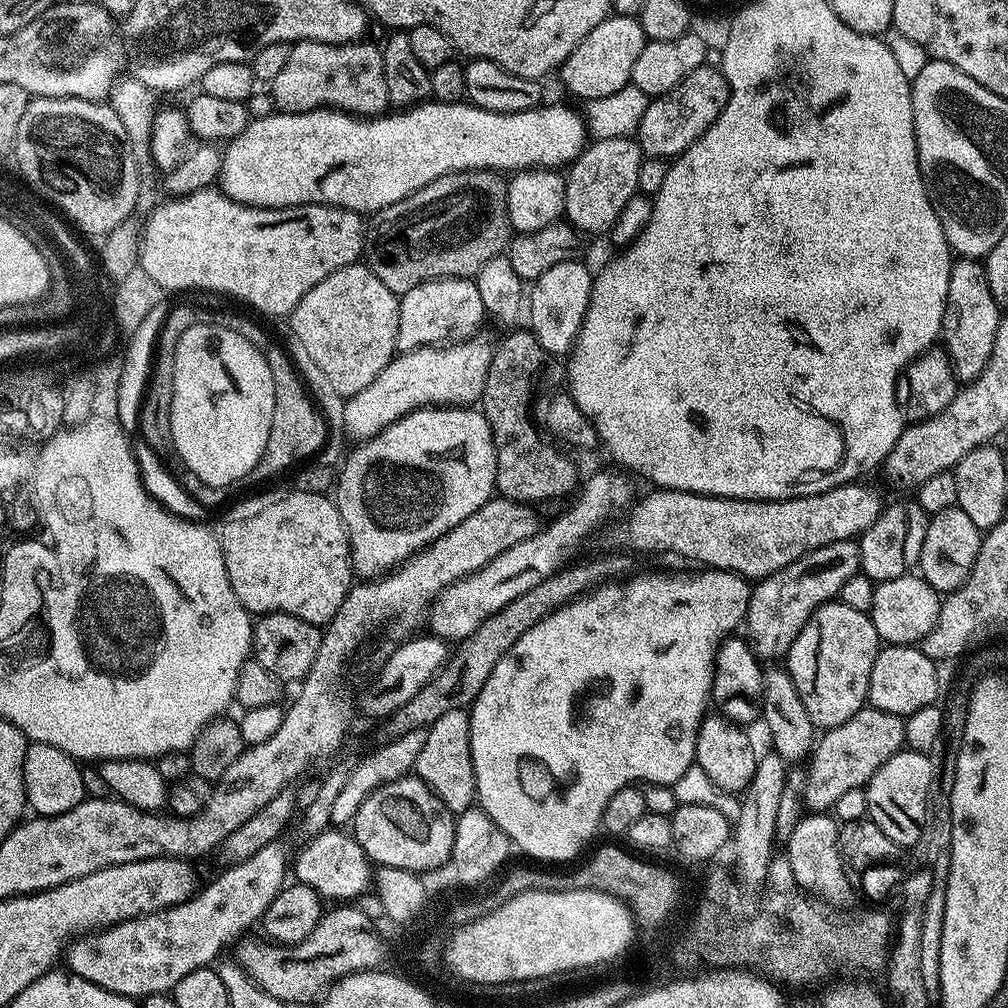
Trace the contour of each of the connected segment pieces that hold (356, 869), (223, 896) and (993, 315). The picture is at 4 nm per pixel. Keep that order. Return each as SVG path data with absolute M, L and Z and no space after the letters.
M325 830L311 837L307 843L308 845L294 856L295 879L299 883L310 886L322 898L328 899L329 896L332 902L351 901L348 900L351 896L358 895L367 884L369 887L370 861L355 835L344 830Z
M277 842L270 846L262 846L262 850L258 850L258 854L254 854L250 859L243 860L240 864L233 864L225 867L225 872L221 874L217 880L212 880L208 885L201 887L196 895L191 896L189 900L182 904L175 904L173 908L161 908L158 912L151 912L145 916L135 916L133 920L123 920L120 924L112 924L109 928L102 928L93 930L87 934L81 935L79 938L73 939L66 948L66 958L68 954L68 964L66 964L67 971L73 972L76 976L86 978L90 982L94 982L98 986L102 986L111 992L117 992L120 996L131 996L133 998L143 998L154 994L155 992L171 993L172 987L178 982L182 982L182 978L186 978L186 974L190 974L199 968L209 967L213 963L212 959L223 950L227 944L233 945L245 935L244 932L252 923L263 921L264 911L270 906L270 902L274 902L274 898L280 893L280 889L285 887L286 879L284 880L284 871L289 871L290 856L284 853L283 843Z
M976 258L957 259L950 270L942 329L942 344L952 359L952 372L957 381L967 382L982 374L990 350L994 350L994 338L1001 319L1002 309L990 290L987 267Z

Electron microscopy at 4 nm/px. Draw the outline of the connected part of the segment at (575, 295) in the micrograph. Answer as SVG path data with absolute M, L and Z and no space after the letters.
M571 260L558 262L558 266L550 266L550 270L546 270L546 274L539 276L531 285L530 295L526 300L526 316L532 319L530 331L538 338L545 353L571 352L572 343L576 340L588 309L593 279L593 273L588 273L584 262Z

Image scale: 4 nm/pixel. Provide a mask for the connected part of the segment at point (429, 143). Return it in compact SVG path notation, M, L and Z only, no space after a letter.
M425 102L409 107L407 110L399 111L396 115L381 114L375 118L355 118L345 112L337 112L331 109L316 109L313 112L281 112L273 111L271 116L258 116L249 119L246 130L238 134L233 140L227 141L222 152L220 161L220 175L218 177L219 187L225 196L231 200L237 200L240 204L249 204L251 208L296 208L299 204L329 204L335 208L345 208L351 212L361 214L379 214L384 208L394 206L394 202L402 202L410 194L414 194L422 186L437 180L439 176L444 176L448 172L467 172L474 168L487 168L489 170L499 170L504 174L515 174L521 170L529 168L550 168L559 169L559 164L563 166L571 165L572 161L584 151L586 147L586 137L583 123L576 115L568 110L564 104L552 104L531 108L525 112L487 112L485 108L477 108L471 102L461 102L458 104L437 104L435 102Z

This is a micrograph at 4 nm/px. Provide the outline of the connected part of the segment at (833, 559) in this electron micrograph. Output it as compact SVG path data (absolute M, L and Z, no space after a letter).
M855 539L842 542L830 542L830 546L822 546L818 550L808 552L802 558L798 558L790 566L778 570L774 574L765 576L748 593L748 615L746 617L746 629L748 628L747 643L757 660L783 661L788 655L790 646L798 638L798 634L806 626L806 622L815 614L822 605L835 601L839 597L846 582L854 578L860 572L860 545Z

